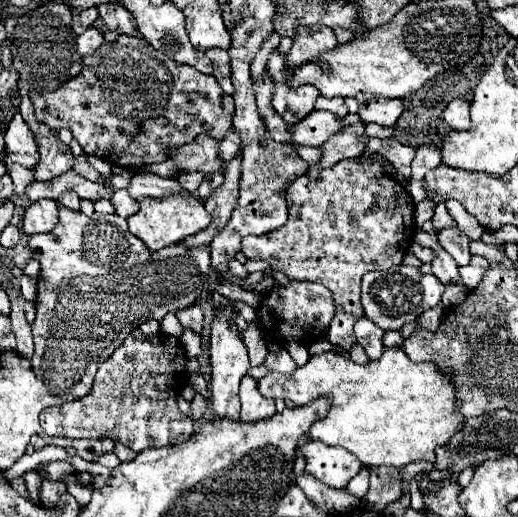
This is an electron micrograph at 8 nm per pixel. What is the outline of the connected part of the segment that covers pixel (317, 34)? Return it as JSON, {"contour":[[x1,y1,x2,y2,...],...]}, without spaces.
{"contour":[[323,26,321,30,313,30,313,28,299,28,299,34,293,40,293,48,287,54,287,66,289,68,299,68,307,62,317,62,321,64,321,56,323,52,331,52,331,48,337,46,337,38,335,32,327,26]]}

